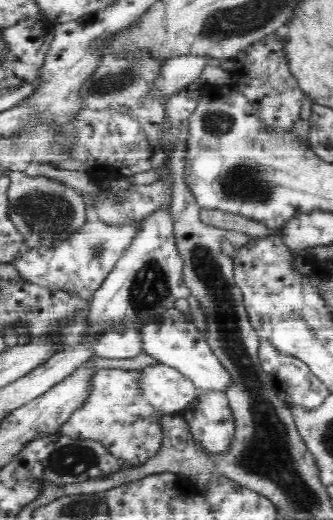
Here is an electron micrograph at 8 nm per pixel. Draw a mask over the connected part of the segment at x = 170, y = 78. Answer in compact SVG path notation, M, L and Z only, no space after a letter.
M189 51L180 53L165 61L161 71L160 86L168 93L187 89L199 80L206 67L220 67L220 63L225 60Z

